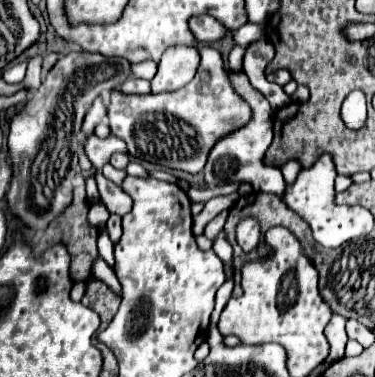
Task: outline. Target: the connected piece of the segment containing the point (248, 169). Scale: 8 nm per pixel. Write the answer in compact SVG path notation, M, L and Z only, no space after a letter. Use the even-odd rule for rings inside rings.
M232 73L232 85L238 93L246 99L246 103L252 107L252 121L238 129L236 133L226 135L220 139L214 149L210 151L208 163L204 167L204 177L208 185L224 185L224 183L234 183L234 181L248 181L254 191L264 191L264 193L276 193L282 197L286 185L282 179L280 169L274 169L272 165L264 165L262 157L266 155L266 149L270 147L273 140L273 120L274 111L270 103L258 90L252 87L248 77L244 73Z

